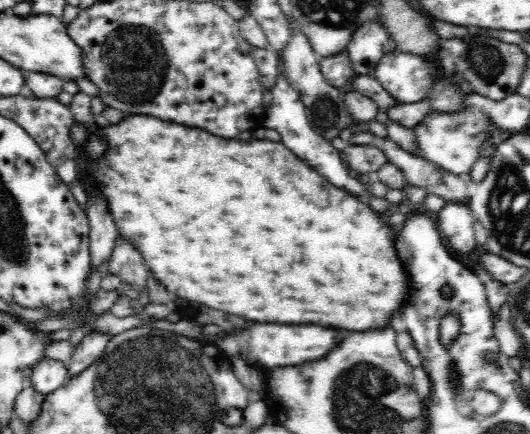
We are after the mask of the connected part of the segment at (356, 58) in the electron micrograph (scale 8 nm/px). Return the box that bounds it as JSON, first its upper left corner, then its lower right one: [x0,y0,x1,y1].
[344,24,396,76]

